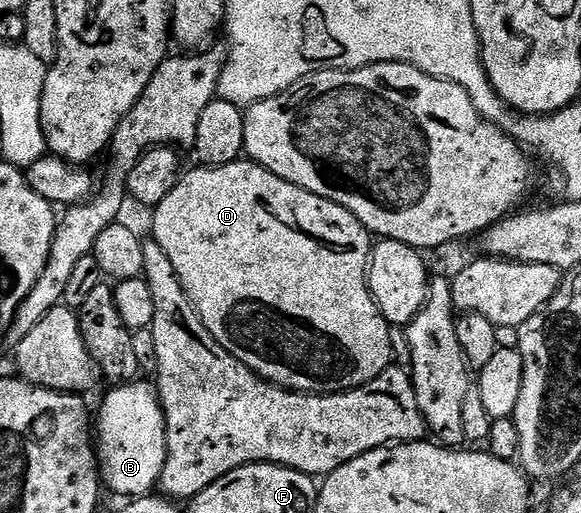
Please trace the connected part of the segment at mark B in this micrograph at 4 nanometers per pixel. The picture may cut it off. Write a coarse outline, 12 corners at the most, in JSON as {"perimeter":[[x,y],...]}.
{"perimeter":[[151,382],[111,388],[94,435],[103,482],[143,497],[168,460]]}

